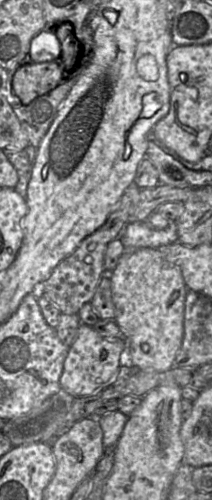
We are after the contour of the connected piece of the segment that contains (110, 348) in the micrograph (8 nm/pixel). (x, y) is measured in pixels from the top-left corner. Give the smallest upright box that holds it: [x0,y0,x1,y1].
[61,323,127,397]

